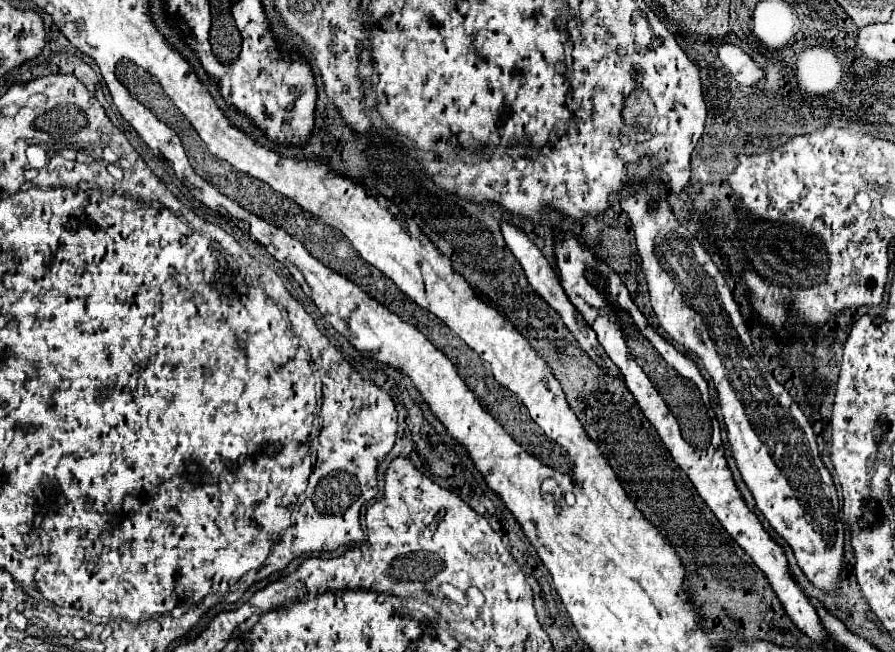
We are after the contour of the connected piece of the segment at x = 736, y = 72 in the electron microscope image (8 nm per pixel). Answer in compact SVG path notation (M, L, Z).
M721 45L719 59L721 59L723 67L727 67L733 73L733 77L739 85L753 85L755 79L757 81L763 79L757 63L743 49L739 49L735 45Z

